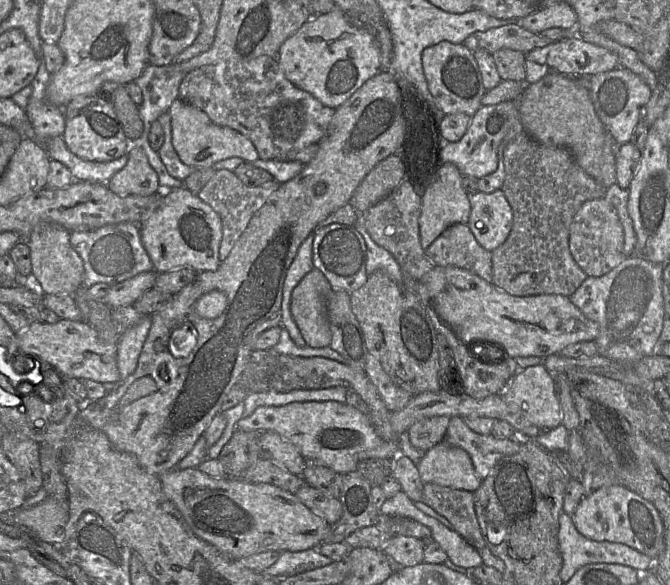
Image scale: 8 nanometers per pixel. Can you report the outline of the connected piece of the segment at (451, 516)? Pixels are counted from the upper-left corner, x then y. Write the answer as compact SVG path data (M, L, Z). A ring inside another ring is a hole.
M426 483L422 502L444 516L475 549L486 547L475 511L474 492Z

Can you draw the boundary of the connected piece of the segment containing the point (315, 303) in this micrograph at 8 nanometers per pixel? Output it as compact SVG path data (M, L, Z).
M312 268L294 287L290 311L307 346L328 346L331 331L326 310L326 299L332 286L324 274Z

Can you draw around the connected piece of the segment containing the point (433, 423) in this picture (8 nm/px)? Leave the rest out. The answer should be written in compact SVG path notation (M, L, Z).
M434 416L416 421L407 431L411 444L422 451L430 450L443 441L449 420L448 416Z

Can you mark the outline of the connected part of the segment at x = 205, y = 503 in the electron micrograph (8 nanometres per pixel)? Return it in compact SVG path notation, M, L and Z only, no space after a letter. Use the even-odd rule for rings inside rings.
M172 469L158 475L163 492L177 507L192 532L234 559L266 551L297 552L318 548L330 525L316 512L288 491L268 483L251 483L243 479L216 478L198 469Z

